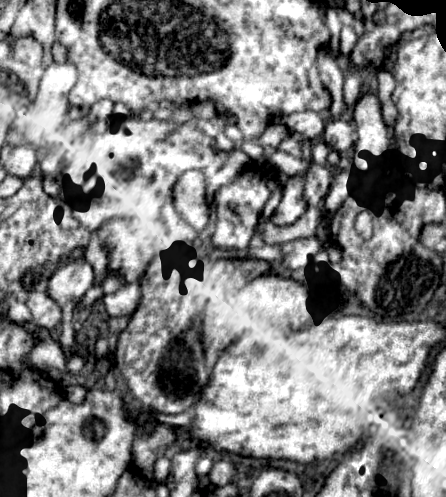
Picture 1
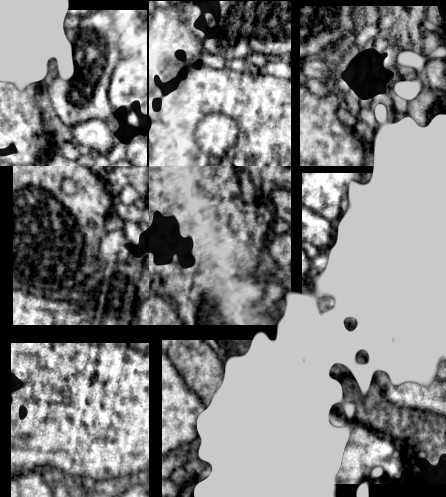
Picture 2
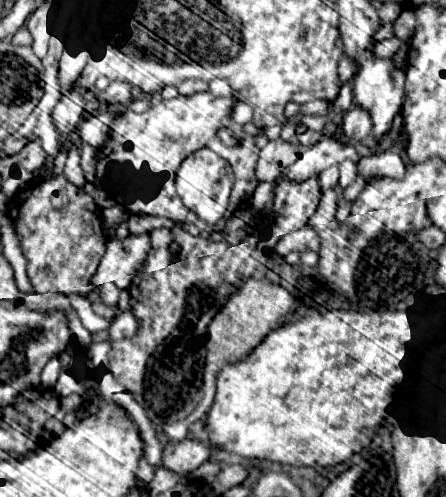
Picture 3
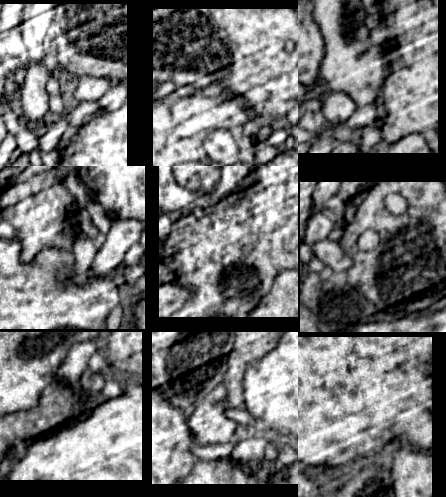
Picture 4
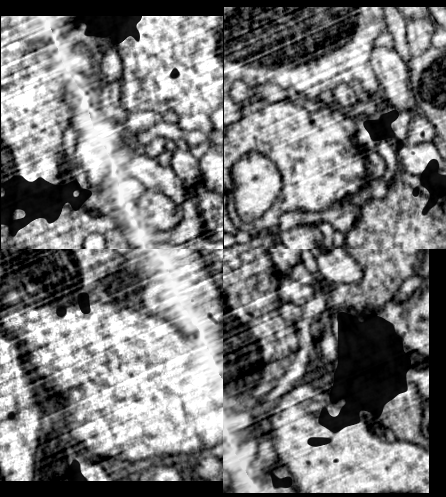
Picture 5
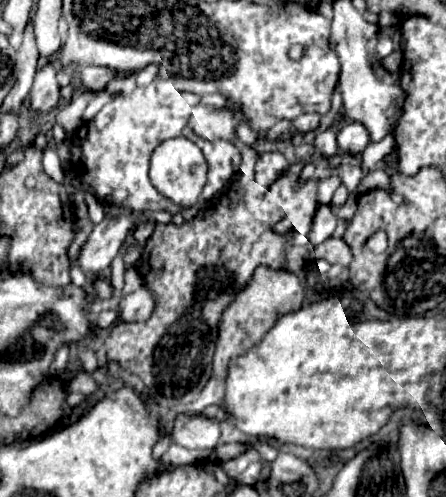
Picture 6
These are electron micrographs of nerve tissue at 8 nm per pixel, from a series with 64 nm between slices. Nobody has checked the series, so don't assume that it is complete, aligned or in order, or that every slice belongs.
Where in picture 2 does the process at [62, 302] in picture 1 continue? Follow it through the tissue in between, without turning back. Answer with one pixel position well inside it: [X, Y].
[309, 226]

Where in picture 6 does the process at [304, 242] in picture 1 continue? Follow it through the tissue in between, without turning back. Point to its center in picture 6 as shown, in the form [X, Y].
[333, 250]

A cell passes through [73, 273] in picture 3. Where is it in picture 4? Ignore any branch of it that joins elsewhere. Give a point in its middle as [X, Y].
[36, 204]

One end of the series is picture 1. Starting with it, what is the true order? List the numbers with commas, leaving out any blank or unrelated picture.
1, 5, 3, 6, 4, 2

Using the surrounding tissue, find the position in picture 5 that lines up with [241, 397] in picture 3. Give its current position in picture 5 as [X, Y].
[192, 388]

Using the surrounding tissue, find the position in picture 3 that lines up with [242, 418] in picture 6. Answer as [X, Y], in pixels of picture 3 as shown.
[235, 435]

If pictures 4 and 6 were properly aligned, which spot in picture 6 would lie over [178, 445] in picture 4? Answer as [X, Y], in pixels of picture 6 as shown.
[166, 445]

